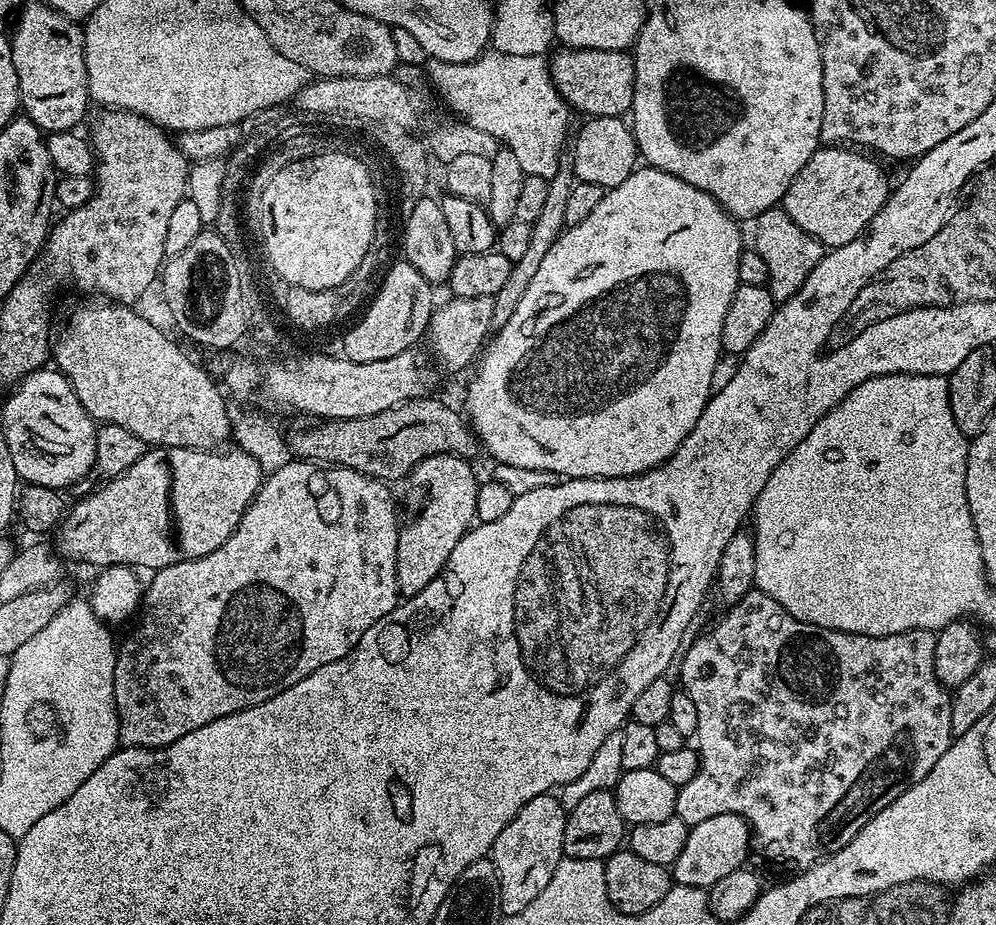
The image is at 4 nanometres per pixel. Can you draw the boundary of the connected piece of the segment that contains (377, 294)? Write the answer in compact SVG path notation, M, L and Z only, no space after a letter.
M406 262L399 263L385 274L380 289L378 287L375 289L372 305L368 309L368 318L356 328L355 332L342 336L342 343L344 343L342 352L347 359L354 362L378 362L378 358L394 358L394 354L402 354L417 343L415 340L419 336L421 339L425 335L434 311L433 285L429 284L426 278L422 278L422 274L418 274L418 270L414 270L414 266L410 266Z

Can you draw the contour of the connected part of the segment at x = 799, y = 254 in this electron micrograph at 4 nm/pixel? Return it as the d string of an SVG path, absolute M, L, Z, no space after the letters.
M777 206L766 210L761 216L755 217L756 224L756 243L754 249L761 256L762 261L766 262L766 269L769 271L766 287L773 300L783 302L791 298L810 278L810 270L818 266L818 262L824 257L826 251L823 244L820 244L802 226L794 223L794 218L786 214L783 206Z

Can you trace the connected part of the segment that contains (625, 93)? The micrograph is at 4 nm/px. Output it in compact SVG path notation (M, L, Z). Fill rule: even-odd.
M559 49L549 63L550 75L562 99L571 109L593 117L623 117L631 111L636 85L635 57L626 50Z

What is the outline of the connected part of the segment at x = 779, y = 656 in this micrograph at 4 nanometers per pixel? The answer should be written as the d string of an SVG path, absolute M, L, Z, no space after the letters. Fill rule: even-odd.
M759 590L747 592L737 604L731 605L728 612L716 625L712 632L700 636L692 645L683 649L680 664L680 680L682 690L690 694L694 706L698 709L698 730L694 737L695 747L700 754L698 774L686 782L686 786L676 789L676 815L682 822L694 825L706 822L714 814L738 814L748 823L754 844L772 864L781 864L788 870L813 868L820 860L833 856L842 846L846 846L890 802L894 802L908 789L909 784L922 782L930 770L934 770L934 762L946 754L946 750L954 739L950 726L952 710L952 692L938 682L934 674L934 646L936 632L930 630L906 630L902 634L889 636L863 636L853 632L839 632L822 626L814 626L794 618L785 612L770 594Z

